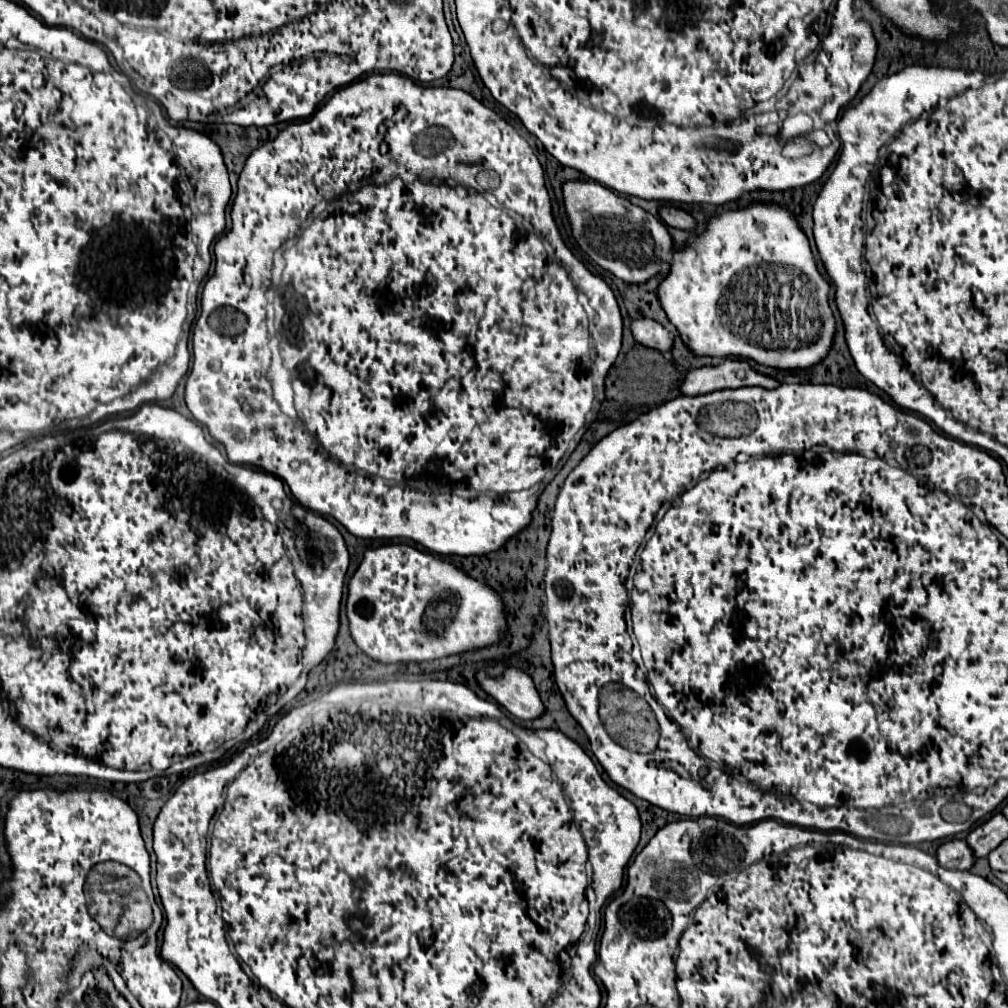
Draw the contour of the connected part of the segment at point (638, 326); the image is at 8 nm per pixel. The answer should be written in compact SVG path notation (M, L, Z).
M636 319L636 321L632 321L630 331L632 331L632 337L636 339L636 343L640 343L644 347L652 347L652 349L658 349L662 353L672 349L670 331L666 331L654 319Z

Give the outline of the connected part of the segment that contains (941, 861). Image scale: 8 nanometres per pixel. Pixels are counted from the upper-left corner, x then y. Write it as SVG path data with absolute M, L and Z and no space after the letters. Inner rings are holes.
M960 839L942 843L936 849L936 859L938 859L938 865L946 869L960 869L960 871L970 869L974 863L974 855L970 853L966 841L960 841Z

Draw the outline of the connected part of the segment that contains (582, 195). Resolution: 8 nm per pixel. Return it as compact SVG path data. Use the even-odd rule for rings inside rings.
M566 181L562 185L562 195L572 237L596 265L626 283L644 283L658 273L668 273L674 247L670 233L658 217L596 181Z

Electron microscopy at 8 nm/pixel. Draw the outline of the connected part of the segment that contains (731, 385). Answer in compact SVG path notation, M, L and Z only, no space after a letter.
M726 359L722 365L700 367L690 371L680 385L680 393L686 397L694 397L720 389L738 389L738 387L772 389L776 385L778 385L776 379L756 373L746 361Z

